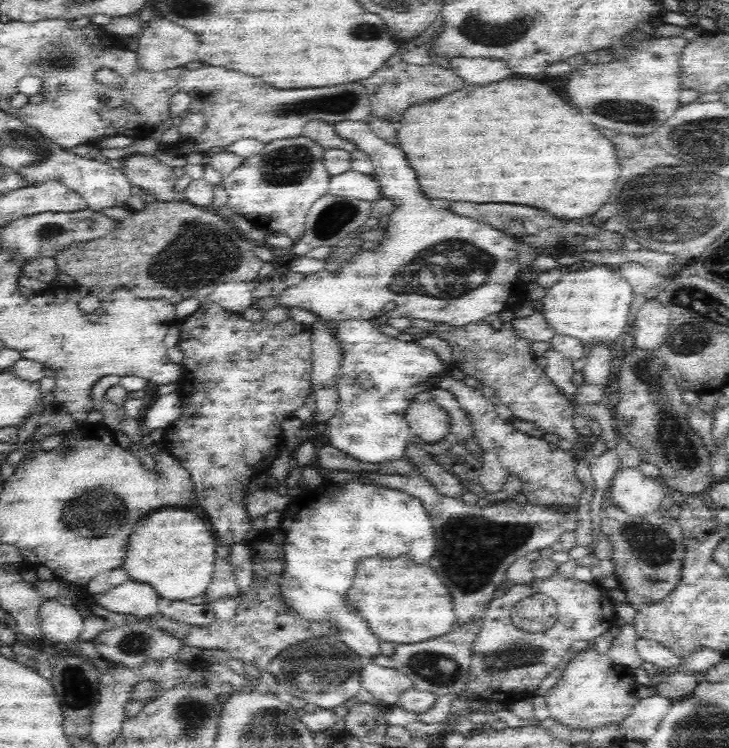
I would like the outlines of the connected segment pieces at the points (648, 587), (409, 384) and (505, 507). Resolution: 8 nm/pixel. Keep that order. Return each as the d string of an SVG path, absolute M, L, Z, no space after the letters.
M606 506L600 511L601 532L612 543L610 560L615 566L619 588L628 599L627 604L640 610L661 602L676 588L682 574L683 545L682 527L668 509L658 509L644 516L632 516L621 508Z
M340 320L332 324L332 335L342 349L342 366L336 391L340 396L336 414L327 420L329 442L337 450L359 462L380 464L396 462L405 456L406 445L414 440L406 423L406 410L421 392L431 392L439 388L441 375L451 367L444 365L440 358L418 342L402 342L380 332L379 326L368 320Z
M370 474L368 478L377 485L397 488L415 496L430 514L436 550L434 558L428 564L436 570L436 574L440 574L440 578L444 578L444 584L450 590L456 615L453 629L484 617L495 598L494 592L504 580L508 566L514 564L516 559L526 557L529 552L550 548L561 534L574 531L577 526L576 504L572 504L570 508L548 508L528 502L518 504L515 501L505 501L489 504L487 507L468 506L461 499L440 494L421 474Z

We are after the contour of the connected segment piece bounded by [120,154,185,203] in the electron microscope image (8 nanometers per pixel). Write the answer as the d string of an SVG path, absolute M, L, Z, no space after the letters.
M134 154L122 160L120 168L131 186L138 186L160 202L185 202L183 193L176 193L176 175L154 155Z

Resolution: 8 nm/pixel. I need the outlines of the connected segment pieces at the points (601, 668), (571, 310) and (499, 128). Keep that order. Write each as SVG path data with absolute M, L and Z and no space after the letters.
M590 645L578 652L572 660L568 660L562 676L552 688L544 692L544 698L550 718L569 726L573 731L588 729L593 732L604 724L620 724L632 710L632 707L641 699L634 695L637 686L632 671L627 666L616 664L609 660L607 653L598 654Z
M592 266L582 272L568 272L546 291L541 314L557 335L580 340L587 348L594 344L618 346L631 327L630 307L633 290L618 272L606 266Z
M510 76L492 86L468 86L440 100L416 103L402 116L396 133L399 147L418 176L426 198L449 202L512 202L534 204L562 220L592 216L610 196L620 164L612 142L568 106L550 86Z

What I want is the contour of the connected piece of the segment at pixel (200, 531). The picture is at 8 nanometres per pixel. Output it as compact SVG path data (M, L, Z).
M184 509L160 510L146 516L144 522L138 524L136 530L132 532L132 538L128 538L128 548L125 548L126 554L122 567L128 572L129 580L150 584L158 592L158 597L167 600L189 601L197 596L202 597L212 582L216 545L218 545L213 532L208 530L204 522L206 520L200 519L194 511Z

